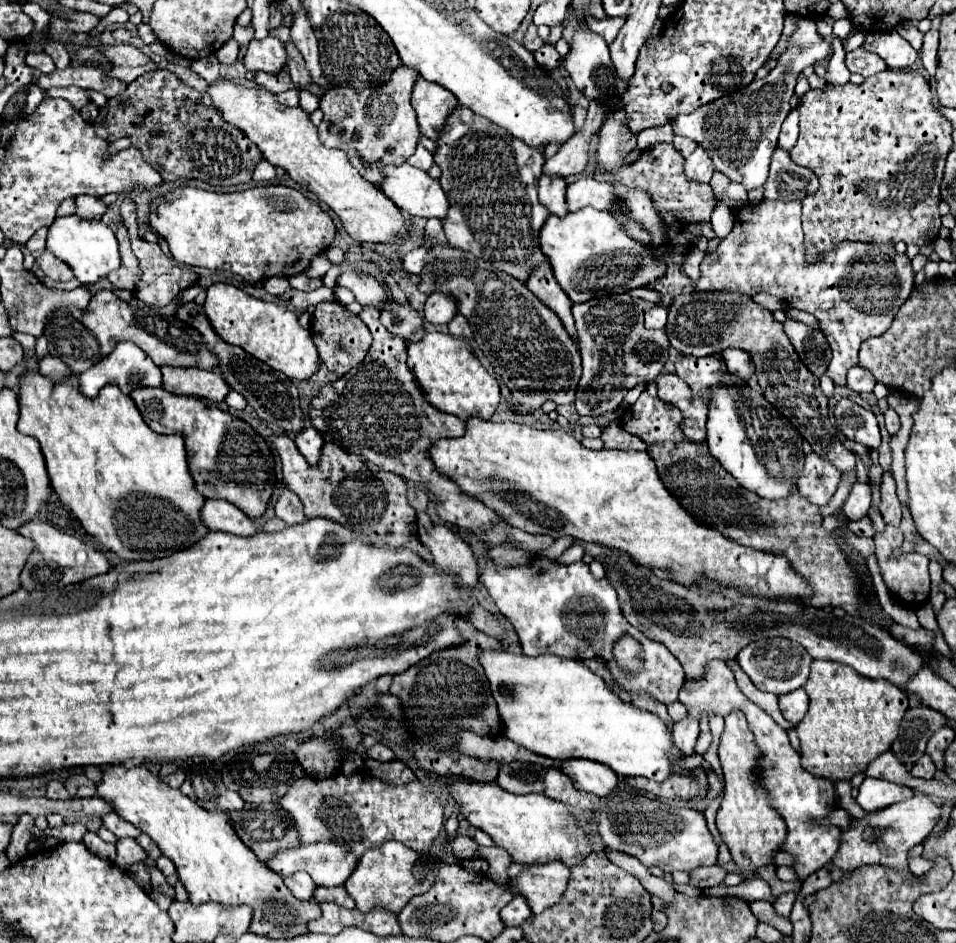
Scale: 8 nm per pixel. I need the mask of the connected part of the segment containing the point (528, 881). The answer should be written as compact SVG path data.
M546 862L526 868L522 874L510 880L510 886L528 902L534 914L540 914L544 908L560 900L570 870L562 862Z

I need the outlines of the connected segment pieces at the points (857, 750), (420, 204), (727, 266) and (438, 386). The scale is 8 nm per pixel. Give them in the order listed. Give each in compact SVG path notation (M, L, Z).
M814 660L804 690L810 696L810 710L796 726L802 766L814 776L832 782L850 780L886 752L896 740L898 726L908 710L908 696L904 690L892 686L892 682L864 678L842 662Z
M410 164L384 168L382 192L412 216L444 220L450 210L440 180Z
M760 200L758 204L744 204L730 208L734 212L734 228L722 238L718 248L706 256L700 264L700 278L696 280L694 292L736 292L754 296L760 292L778 296L786 306L814 314L820 320L832 348L832 360L826 374L836 386L846 384L846 372L858 364L858 350L870 336L880 336L888 330L898 308L910 298L914 288L914 272L906 254L898 254L886 244L864 244L864 242L840 242L822 260L808 260L804 254L804 232L800 224L800 200Z
M428 332L422 340L408 344L408 368L414 372L426 400L448 414L466 420L468 416L478 416L490 420L500 402L500 386L492 378L480 360L474 356L468 342L442 332Z

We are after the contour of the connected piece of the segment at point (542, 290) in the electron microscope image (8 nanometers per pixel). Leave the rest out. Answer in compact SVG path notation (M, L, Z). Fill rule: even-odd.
M542 262L540 266L536 266L532 270L532 276L526 282L526 286L530 288L530 292L536 294L536 298L540 302L544 302L544 306L548 306L562 320L562 324L568 330L570 338L574 338L574 342L578 344L576 328L574 328L574 318L572 318L572 312L570 312L572 302L570 302L570 298L566 298L564 290L556 282L550 264L548 262Z

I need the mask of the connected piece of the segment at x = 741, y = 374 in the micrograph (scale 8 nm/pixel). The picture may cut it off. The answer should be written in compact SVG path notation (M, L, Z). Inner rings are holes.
M726 348L722 352L722 356L724 356L724 362L726 362L728 370L732 374L736 374L738 378L748 380L754 374L754 364L752 364L752 358L750 358L748 352L734 350L734 348Z

